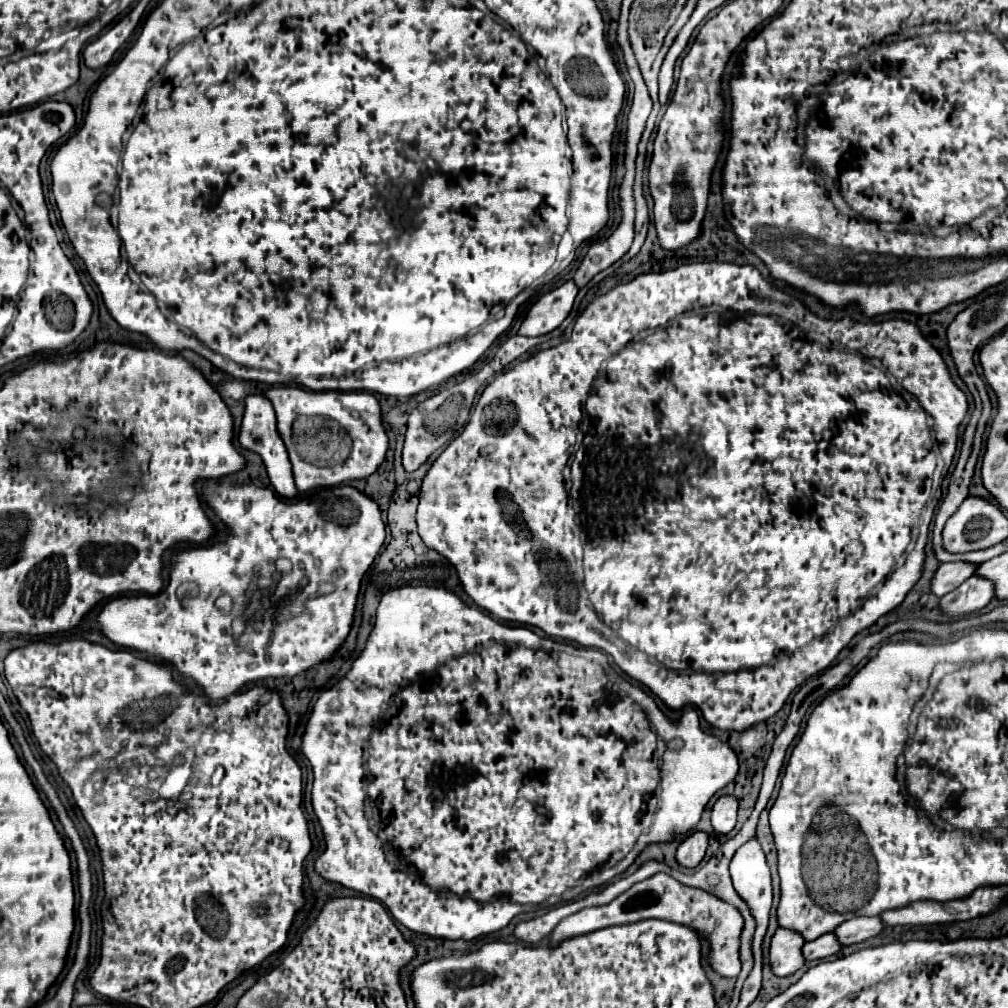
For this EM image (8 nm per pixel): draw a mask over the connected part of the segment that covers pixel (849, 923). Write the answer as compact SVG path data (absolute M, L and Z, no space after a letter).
M874 916L874 918L852 918L852 920L846 920L842 926L838 926L834 930L834 934L838 936L838 940L844 946L850 946L850 944L864 942L868 938L874 938L874 936L882 934L884 928L886 928L886 924L882 922L880 916Z

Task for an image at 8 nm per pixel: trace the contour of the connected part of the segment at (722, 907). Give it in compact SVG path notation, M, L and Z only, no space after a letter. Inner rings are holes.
M662 872L650 876L648 880L634 884L630 890L616 896L610 904L582 908L580 912L568 916L550 934L550 944L558 944L558 940L564 940L570 936L580 936L586 932L594 932L594 930L600 930L606 926L632 924L632 922L638 922L644 918L646 920L648 918L660 918L660 920L664 918L670 922L680 922L684 926L700 930L702 934L708 934L710 944L712 944L712 956L710 956L712 968L726 978L740 974L740 934L744 928L744 918L738 912L738 908L734 908L732 904L724 902L722 898L718 898L706 890L684 886L678 880L674 880L672 876L662 874Z

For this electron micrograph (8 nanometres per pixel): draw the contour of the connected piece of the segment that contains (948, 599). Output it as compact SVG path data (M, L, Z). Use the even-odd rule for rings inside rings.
M974 574L964 584L960 584L954 592L946 594L940 600L940 610L954 618L954 616L982 610L992 598L994 598L992 580Z

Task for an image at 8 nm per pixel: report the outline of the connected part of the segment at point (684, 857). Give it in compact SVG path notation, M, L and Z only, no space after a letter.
M692 832L680 842L680 846L676 850L676 860L686 868L694 868L704 858L706 846L708 846L708 834Z

